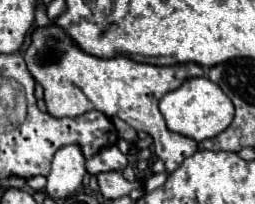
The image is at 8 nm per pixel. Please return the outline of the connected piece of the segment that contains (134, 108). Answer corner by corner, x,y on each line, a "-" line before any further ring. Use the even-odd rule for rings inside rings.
37,27
33,31
33,41
29,49
25,51
25,63
29,73
35,77
37,83
41,83
45,91
45,103
47,113
61,119
61,117
77,117
87,111
99,109
109,117
119,117
125,123
129,123
137,131
145,131
153,137
153,143
157,145
157,157
165,163
167,171
175,171
185,157
193,155
197,151
197,143
171,133
167,129
166,122
157,107
159,99
177,89
187,77
197,77
197,65
185,63
185,65
169,65
169,67
155,67
145,63
135,63
129,57
113,57
113,59
99,59
85,51
81,51
67,33
57,27

